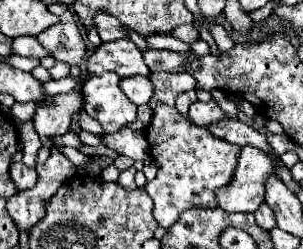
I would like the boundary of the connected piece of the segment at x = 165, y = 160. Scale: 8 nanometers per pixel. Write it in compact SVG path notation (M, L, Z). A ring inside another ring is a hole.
M155 73L151 75L155 93L149 101L153 109L151 125L147 127L147 141L151 145L151 157L155 159L157 177L147 183L145 191L151 195L155 209L153 215L163 229L169 229L179 215L189 207L217 207L217 189L227 187L233 181L233 173L239 159L239 145L227 143L207 135L207 129L201 129L189 123L175 107L179 93L191 91L197 87L195 79L187 73Z

